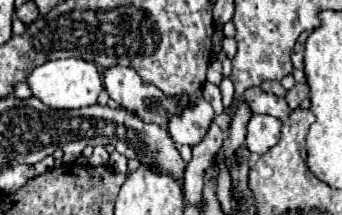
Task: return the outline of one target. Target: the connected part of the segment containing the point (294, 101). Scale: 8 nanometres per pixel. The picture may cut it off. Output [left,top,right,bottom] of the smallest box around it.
[286,84,310,110]

